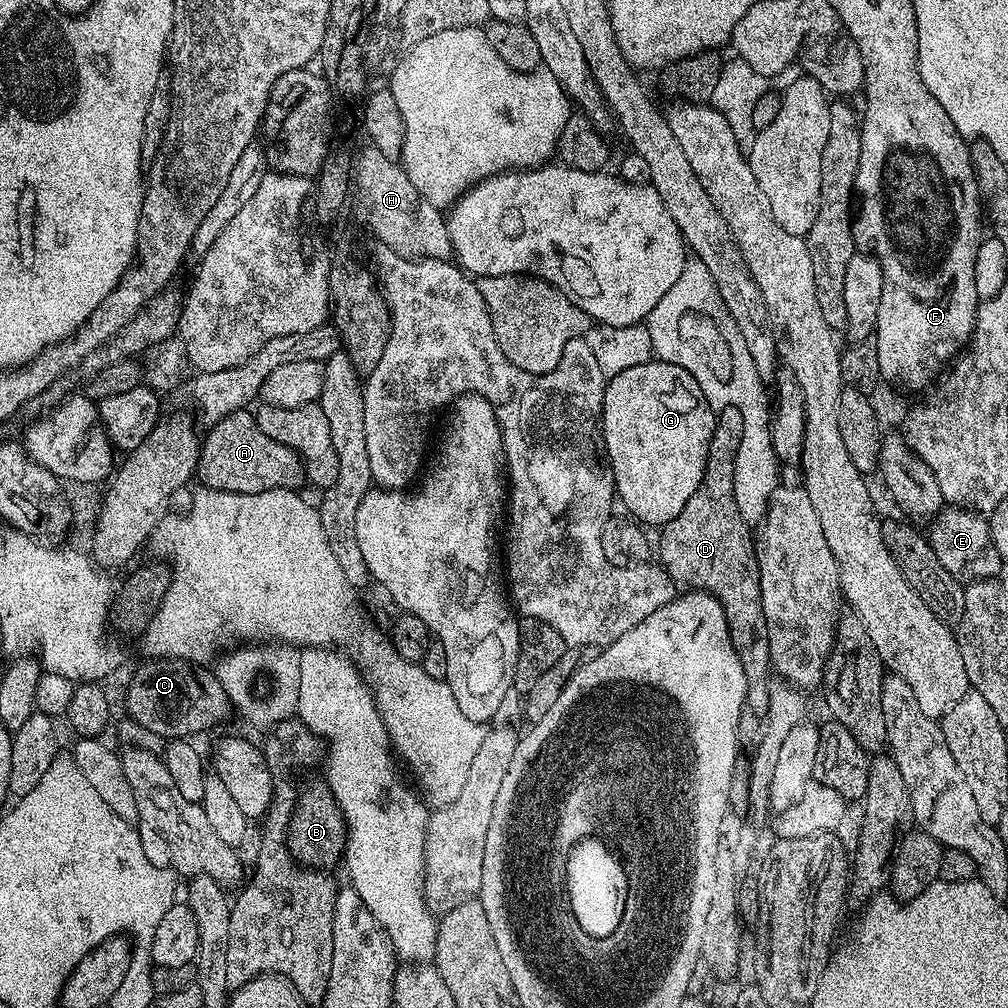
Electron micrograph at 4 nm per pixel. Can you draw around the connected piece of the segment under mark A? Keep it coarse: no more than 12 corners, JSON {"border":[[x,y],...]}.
{"border":[[243,410],[200,445],[199,483],[258,494],[299,489],[304,462]]}

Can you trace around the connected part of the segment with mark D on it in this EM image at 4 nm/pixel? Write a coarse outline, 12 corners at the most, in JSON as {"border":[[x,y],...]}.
{"border":[[721,408],[698,490],[663,525],[673,582],[726,614],[762,718],[773,675],[754,536],[734,502],[742,414]]}

